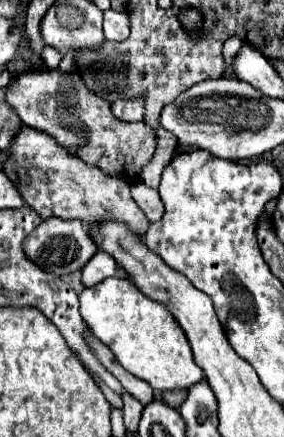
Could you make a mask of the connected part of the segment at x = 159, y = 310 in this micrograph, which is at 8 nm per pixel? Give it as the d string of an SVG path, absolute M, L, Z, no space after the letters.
M107 278L79 294L81 316L95 338L113 352L115 360L133 376L149 382L153 390L185 390L205 378L195 364L189 340L169 310L147 298L129 278Z

